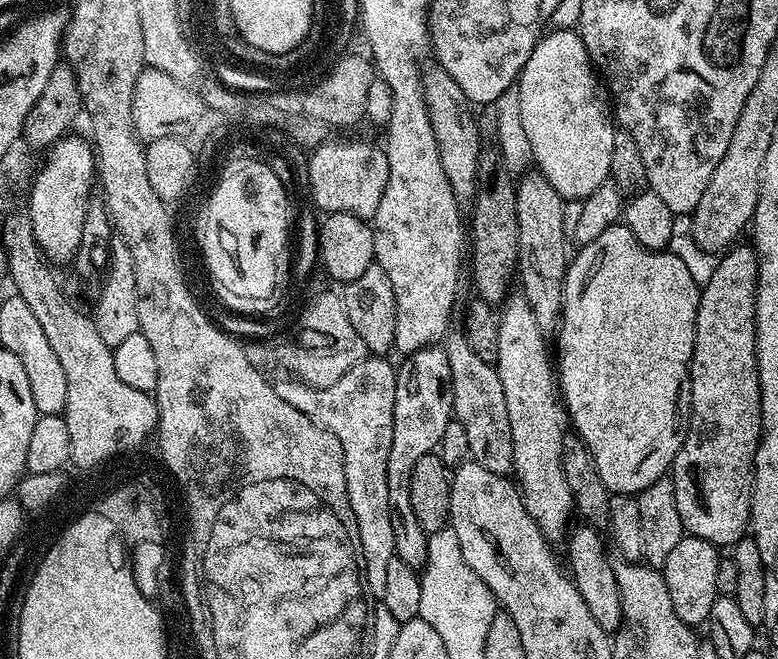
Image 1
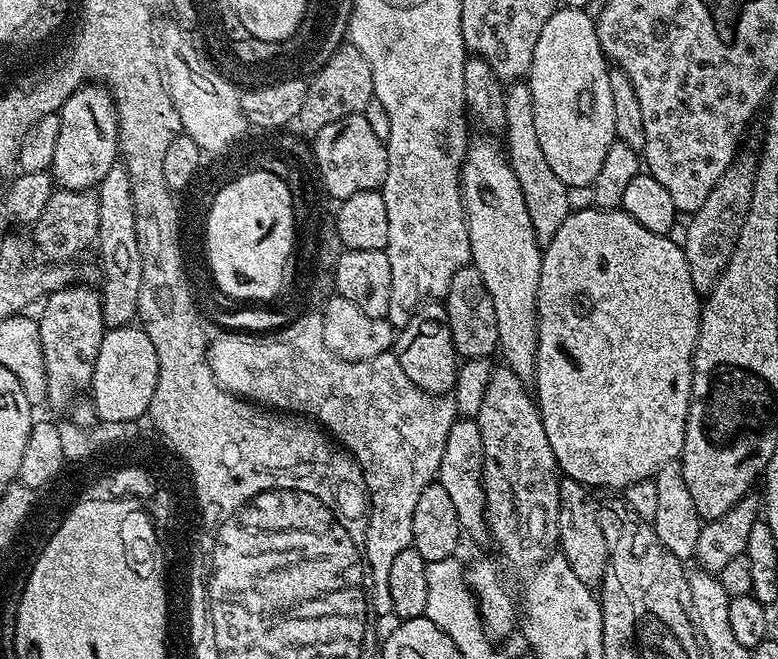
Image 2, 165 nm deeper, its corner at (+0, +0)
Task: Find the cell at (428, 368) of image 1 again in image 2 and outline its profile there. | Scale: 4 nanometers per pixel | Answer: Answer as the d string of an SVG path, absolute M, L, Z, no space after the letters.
M428 301L420 305L410 322L406 322L406 326L395 333L394 351L402 370L406 370L406 378L410 378L410 382L414 382L414 386L423 392L448 394L456 387L458 353L451 338L443 303Z

